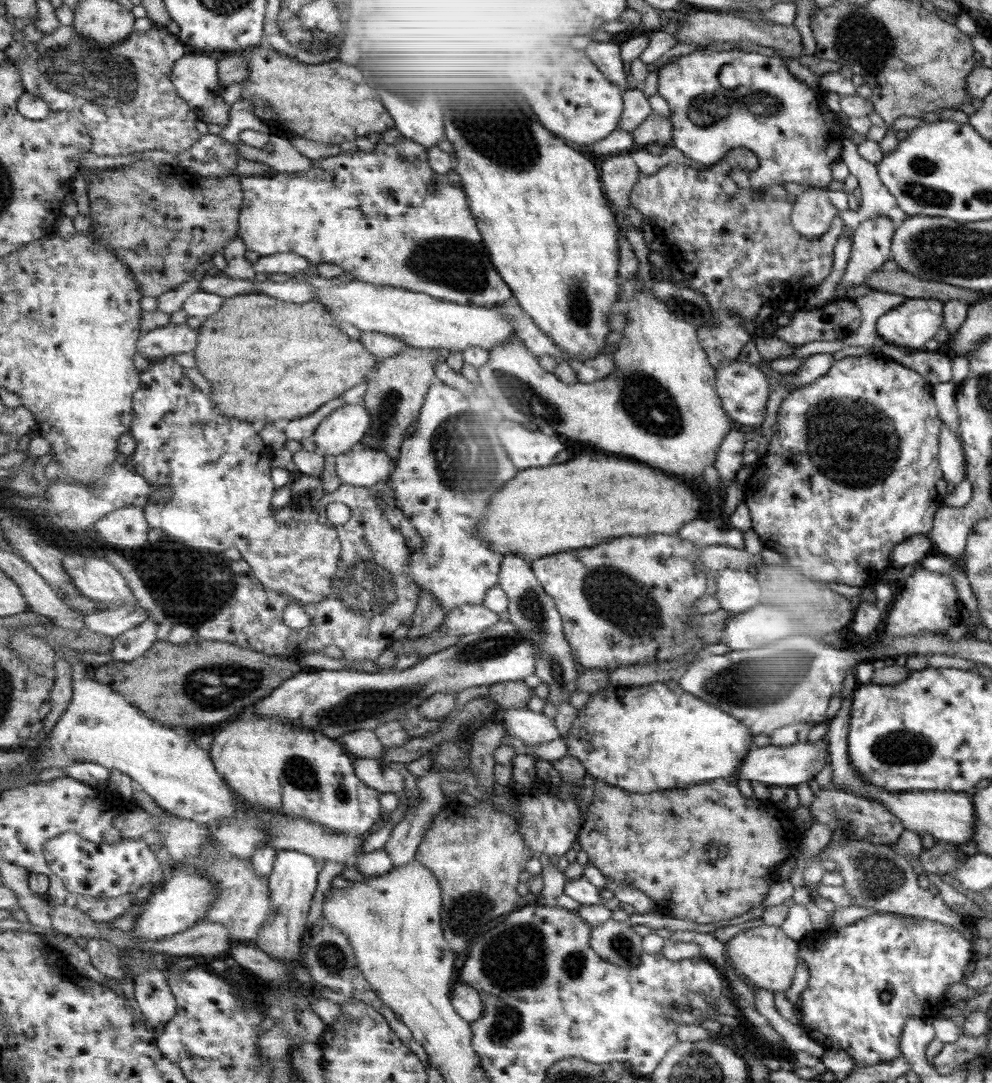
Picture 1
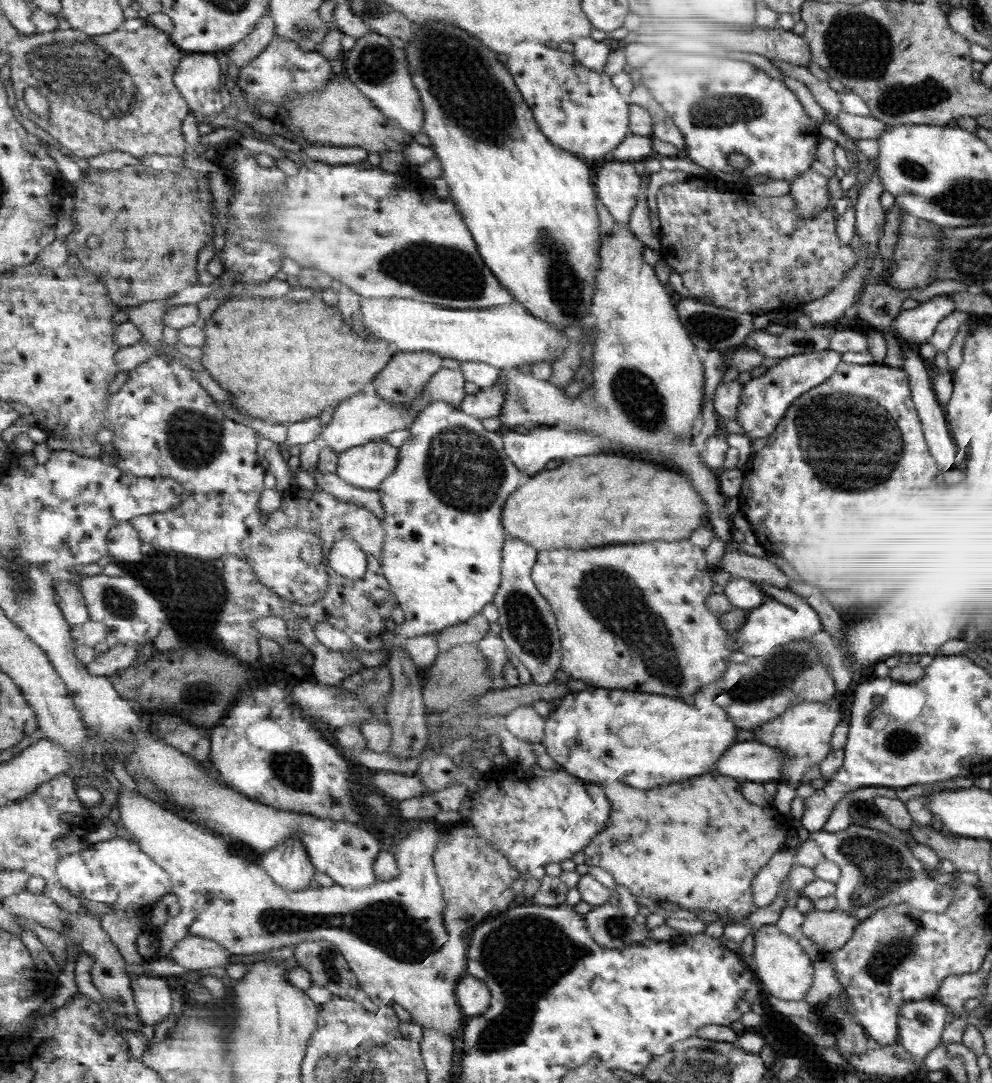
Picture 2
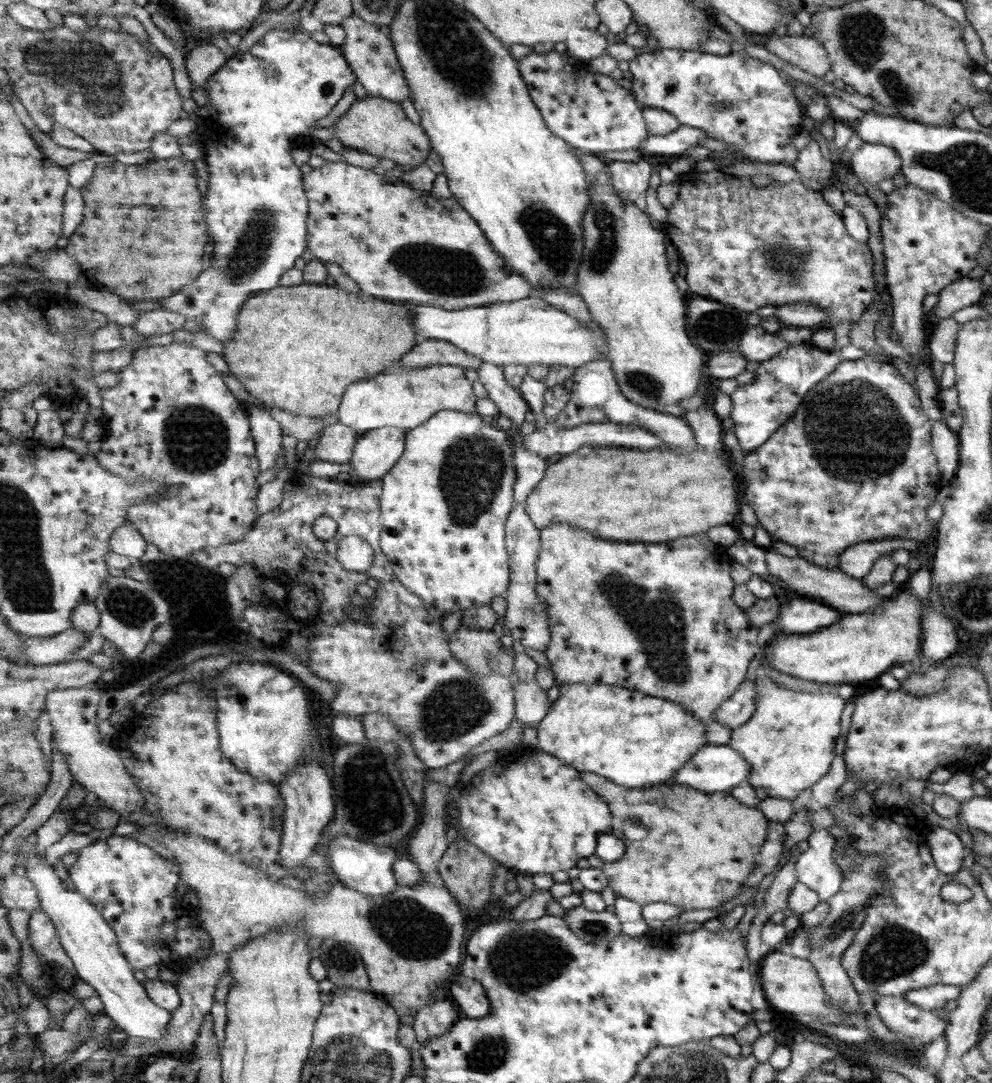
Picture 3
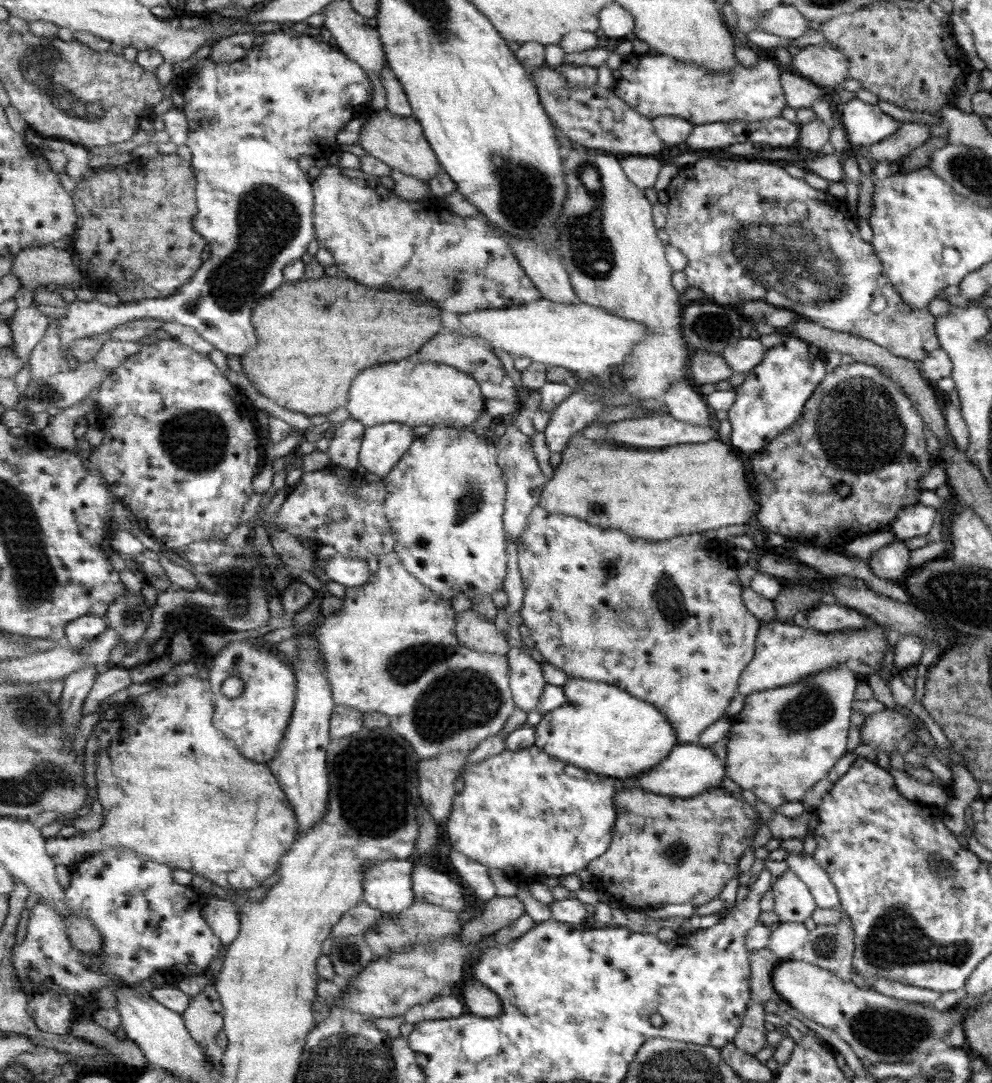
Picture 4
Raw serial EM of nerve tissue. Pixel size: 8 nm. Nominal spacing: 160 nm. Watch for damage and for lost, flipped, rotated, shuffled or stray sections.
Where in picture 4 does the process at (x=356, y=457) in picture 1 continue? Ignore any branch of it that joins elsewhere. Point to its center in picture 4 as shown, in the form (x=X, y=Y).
(x=384, y=446)

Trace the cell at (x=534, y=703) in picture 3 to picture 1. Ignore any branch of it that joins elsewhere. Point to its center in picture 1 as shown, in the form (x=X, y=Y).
(x=534, y=729)

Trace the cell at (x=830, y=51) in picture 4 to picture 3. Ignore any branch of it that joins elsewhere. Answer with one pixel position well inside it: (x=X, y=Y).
(x=807, y=54)

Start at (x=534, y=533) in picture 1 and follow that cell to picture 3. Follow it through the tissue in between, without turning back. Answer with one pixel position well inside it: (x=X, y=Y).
(x=623, y=495)

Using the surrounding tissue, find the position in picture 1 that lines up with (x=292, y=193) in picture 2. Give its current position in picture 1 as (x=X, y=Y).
(x=297, y=188)

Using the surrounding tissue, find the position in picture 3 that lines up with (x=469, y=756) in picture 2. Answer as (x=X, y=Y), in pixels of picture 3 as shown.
(x=474, y=751)

